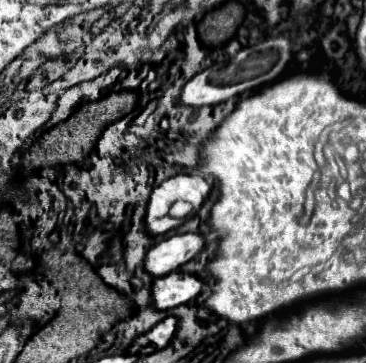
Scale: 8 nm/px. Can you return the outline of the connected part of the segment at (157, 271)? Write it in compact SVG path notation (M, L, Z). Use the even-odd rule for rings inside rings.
M178 233L156 241L144 255L142 269L150 277L162 277L176 271L190 259L194 259L204 247L204 239L196 233Z

